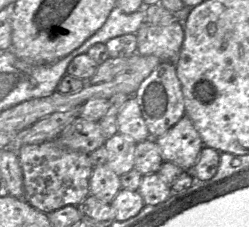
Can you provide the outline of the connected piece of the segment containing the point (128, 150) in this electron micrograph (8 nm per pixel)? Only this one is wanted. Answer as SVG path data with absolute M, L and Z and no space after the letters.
M116 133L107 139L104 146L108 157L106 164L118 176L134 168L137 143L121 133Z

